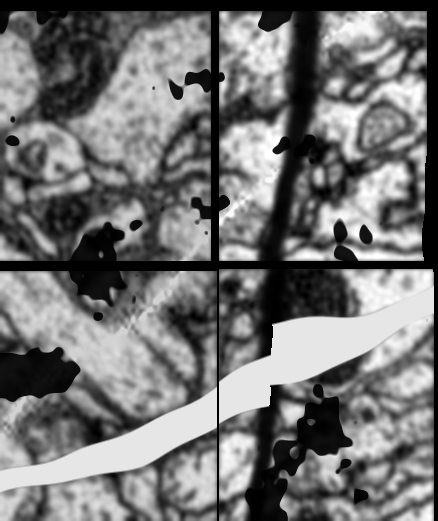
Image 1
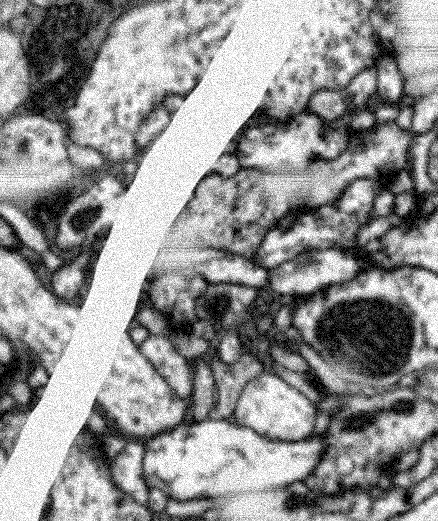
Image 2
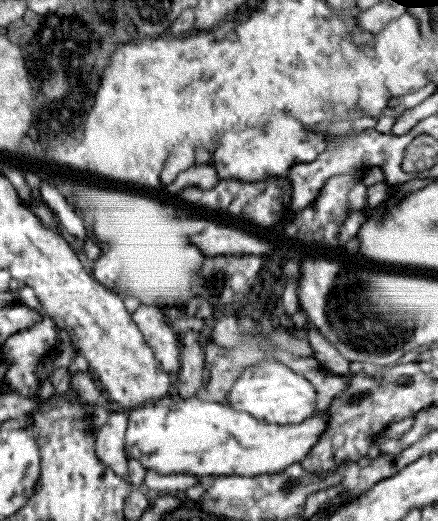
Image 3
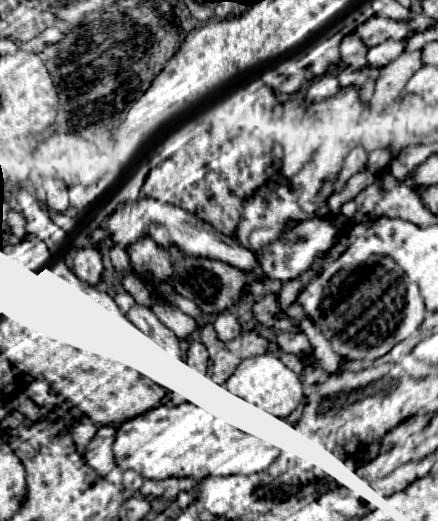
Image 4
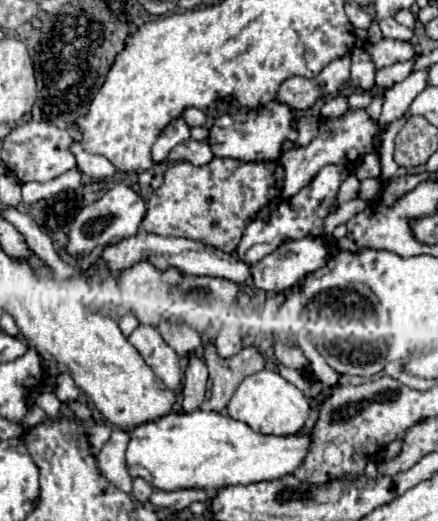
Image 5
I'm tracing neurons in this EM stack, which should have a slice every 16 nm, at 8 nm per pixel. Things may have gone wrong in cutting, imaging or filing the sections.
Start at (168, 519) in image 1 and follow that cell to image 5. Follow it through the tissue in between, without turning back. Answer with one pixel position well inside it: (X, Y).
(143, 491)

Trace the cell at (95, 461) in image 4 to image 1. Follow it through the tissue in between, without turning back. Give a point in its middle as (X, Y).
(140, 487)

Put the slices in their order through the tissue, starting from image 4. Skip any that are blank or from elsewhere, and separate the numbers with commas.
4, 5, 2, 3, 1

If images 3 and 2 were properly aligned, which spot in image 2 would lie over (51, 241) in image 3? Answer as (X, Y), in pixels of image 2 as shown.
(6, 255)

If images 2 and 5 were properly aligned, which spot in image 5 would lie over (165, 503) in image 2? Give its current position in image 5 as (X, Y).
(149, 491)

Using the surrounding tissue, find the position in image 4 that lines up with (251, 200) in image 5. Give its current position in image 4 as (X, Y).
(248, 178)

